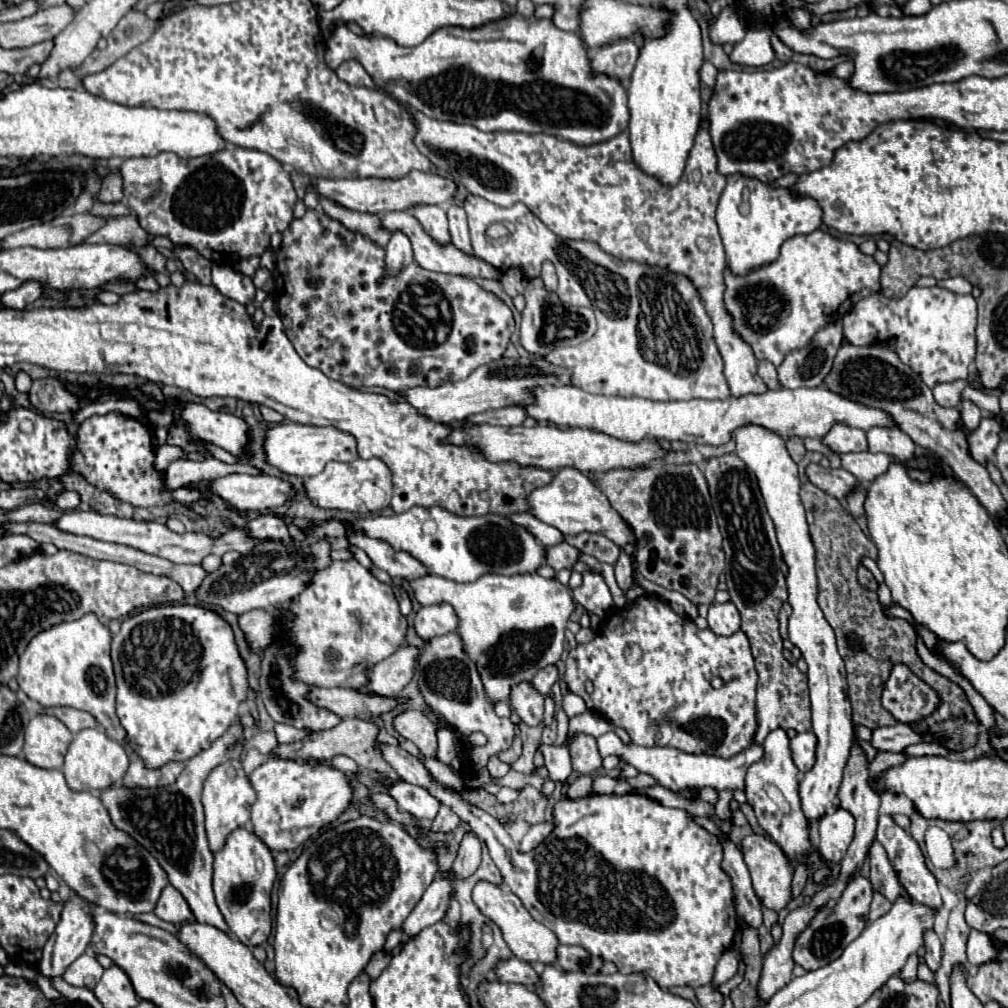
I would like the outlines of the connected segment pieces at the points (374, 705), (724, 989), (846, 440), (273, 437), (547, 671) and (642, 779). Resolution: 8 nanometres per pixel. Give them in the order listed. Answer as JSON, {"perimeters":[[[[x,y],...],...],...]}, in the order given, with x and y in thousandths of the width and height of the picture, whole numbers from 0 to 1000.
{"perimeters":[[[[308,682],[304,693],[317,703],[333,707],[337,713],[349,709],[365,713],[369,709],[379,709],[381,705],[391,703],[395,697],[389,691],[383,693],[375,689],[363,689],[355,684],[319,684],[319,682]]],[[[734,953],[734,963],[732,963],[732,967],[730,967],[730,969],[726,969],[722,975],[711,978],[711,982],[718,988],[723,988],[726,981],[736,973],[736,967],[738,967],[738,955]]],[[[827,420],[825,426],[815,434],[815,439],[833,451],[859,447],[859,430],[837,420]]],[[[298,420],[268,422],[262,430],[262,449],[266,461],[274,463],[284,471],[294,471],[294,473],[315,471],[325,457],[345,459],[355,453],[349,432],[343,432],[331,424],[312,424],[312,422],[298,422]]],[[[546,660],[546,662],[540,662],[538,666],[532,668],[532,672],[528,674],[528,680],[530,680],[530,684],[532,684],[536,689],[542,691],[542,689],[546,688],[548,680],[552,678],[552,674],[554,674],[554,666],[552,666],[550,660]]],[[[633,767],[631,771],[626,773],[619,773],[612,771],[611,773],[615,773],[618,775],[623,775],[631,785],[637,785],[637,783],[643,783],[643,781],[649,781],[649,779],[653,779],[651,777],[651,773],[647,771],[647,769],[641,769],[641,767]]]]}

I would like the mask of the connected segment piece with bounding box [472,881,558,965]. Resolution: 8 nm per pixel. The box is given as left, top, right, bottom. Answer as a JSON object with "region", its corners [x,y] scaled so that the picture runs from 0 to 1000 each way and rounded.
{"region":[[[474,874],[468,882],[468,892],[470,892],[472,900],[486,914],[490,914],[496,920],[496,924],[500,928],[500,934],[504,936],[504,939],[508,941],[508,945],[514,951],[534,953],[534,955],[542,955],[542,957],[550,955],[550,939],[554,938],[552,928],[544,920],[540,920],[536,914],[532,914],[508,884],[504,884],[498,878],[490,878],[486,874]]]}

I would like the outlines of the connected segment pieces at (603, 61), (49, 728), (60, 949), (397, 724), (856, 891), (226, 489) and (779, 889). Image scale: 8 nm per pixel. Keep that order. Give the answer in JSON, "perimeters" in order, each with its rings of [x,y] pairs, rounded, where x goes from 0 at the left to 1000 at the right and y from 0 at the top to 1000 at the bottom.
{"perimeters":[[[[625,39],[589,49],[585,53],[585,66],[587,74],[603,74],[607,78],[613,78],[615,82],[623,82],[625,74],[629,70],[629,64],[633,61],[633,45]]],[[[36,709],[24,731],[24,753],[42,763],[62,763],[63,749],[73,729],[65,719],[50,709]]],[[[71,886],[71,892],[65,894],[60,916],[56,918],[54,928],[50,928],[50,932],[46,934],[44,941],[42,941],[42,951],[40,951],[40,965],[48,971],[52,969],[62,969],[65,965],[65,961],[71,957],[71,953],[75,953],[87,939],[89,930],[91,930],[93,918],[91,918],[91,902],[87,900],[87,894],[83,894],[81,890],[77,890],[75,886]]],[[[401,703],[391,711],[391,723],[395,725],[397,731],[409,735],[421,751],[431,751],[433,749],[433,723],[435,719],[425,713],[419,705],[411,703]]],[[[847,868],[835,890],[831,892],[829,900],[825,902],[813,902],[806,914],[802,916],[802,920],[790,930],[790,936],[788,936],[788,953],[792,957],[796,957],[800,963],[806,963],[806,961],[812,961],[812,959],[817,959],[819,955],[831,951],[835,947],[835,943],[855,926],[855,922],[859,920],[861,916],[861,902],[863,902],[863,894],[865,894],[865,876],[861,870],[857,868]]],[[[222,471],[208,477],[208,487],[226,501],[242,507],[276,505],[290,491],[286,479],[264,471]]],[[[742,828],[736,832],[736,846],[738,846],[738,856],[744,862],[746,878],[754,896],[768,904],[778,902],[784,896],[784,874],[788,864],[782,852],[778,850],[778,844],[758,828]]]]}

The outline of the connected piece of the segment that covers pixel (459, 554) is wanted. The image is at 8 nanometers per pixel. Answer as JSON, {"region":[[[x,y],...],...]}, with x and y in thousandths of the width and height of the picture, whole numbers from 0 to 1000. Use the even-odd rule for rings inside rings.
{"region":[[[409,503],[401,511],[381,513],[381,527],[361,527],[365,533],[387,539],[395,547],[405,547],[431,570],[448,576],[470,576],[482,568],[512,570],[530,568],[540,559],[540,543],[520,525],[500,511],[454,513],[438,507],[437,503]],[[429,517],[433,527],[423,527],[421,519]]]}

